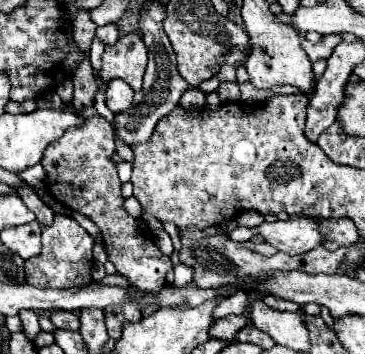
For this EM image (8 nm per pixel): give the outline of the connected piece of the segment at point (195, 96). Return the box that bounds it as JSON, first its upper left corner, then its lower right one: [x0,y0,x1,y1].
[180,87,206,110]

